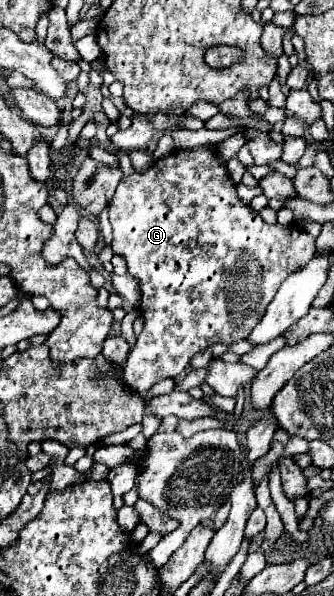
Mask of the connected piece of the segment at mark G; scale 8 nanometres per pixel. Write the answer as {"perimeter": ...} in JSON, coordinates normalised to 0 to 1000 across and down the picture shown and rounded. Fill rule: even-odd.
{"perimeter":[[[578,247],[578,250],[530,250],[518,257],[506,257],[500,263],[464,270],[440,287],[416,290],[416,287],[398,287],[386,297],[362,300],[338,334],[332,334],[332,344],[326,344],[326,371],[338,378],[338,424],[344,428],[362,428],[374,431],[380,438],[380,448],[386,448],[386,458],[398,465],[416,468],[422,475],[422,525],[428,525],[428,535],[434,535],[434,549],[422,555],[422,562],[410,565],[410,579],[404,586],[386,589],[386,599],[380,599],[380,612],[374,612],[374,646],[392,653],[392,656],[410,656],[410,659],[434,659],[446,656],[464,643],[488,639],[488,636],[506,636],[506,633],[530,633],[572,606],[572,599],[602,589],[602,586],[620,586],[626,579],[638,576],[674,576],[674,579],[692,579],[704,572],[722,572],[722,569],[740,569],[746,559],[763,552],[763,545],[781,539],[781,532],[793,529],[793,518],[799,512],[817,505],[835,478],[853,471],[859,461],[871,461],[877,455],[889,455],[889,448],[913,445],[925,435],[940,431],[946,413],[943,401],[907,388],[901,378],[799,378],[775,357],[763,357],[751,351],[751,341],[746,337],[722,337],[710,331],[710,310],[698,307],[698,300],[686,297],[680,290],[680,280],[674,280],[674,270],[650,260],[650,250],[644,247]]]}

